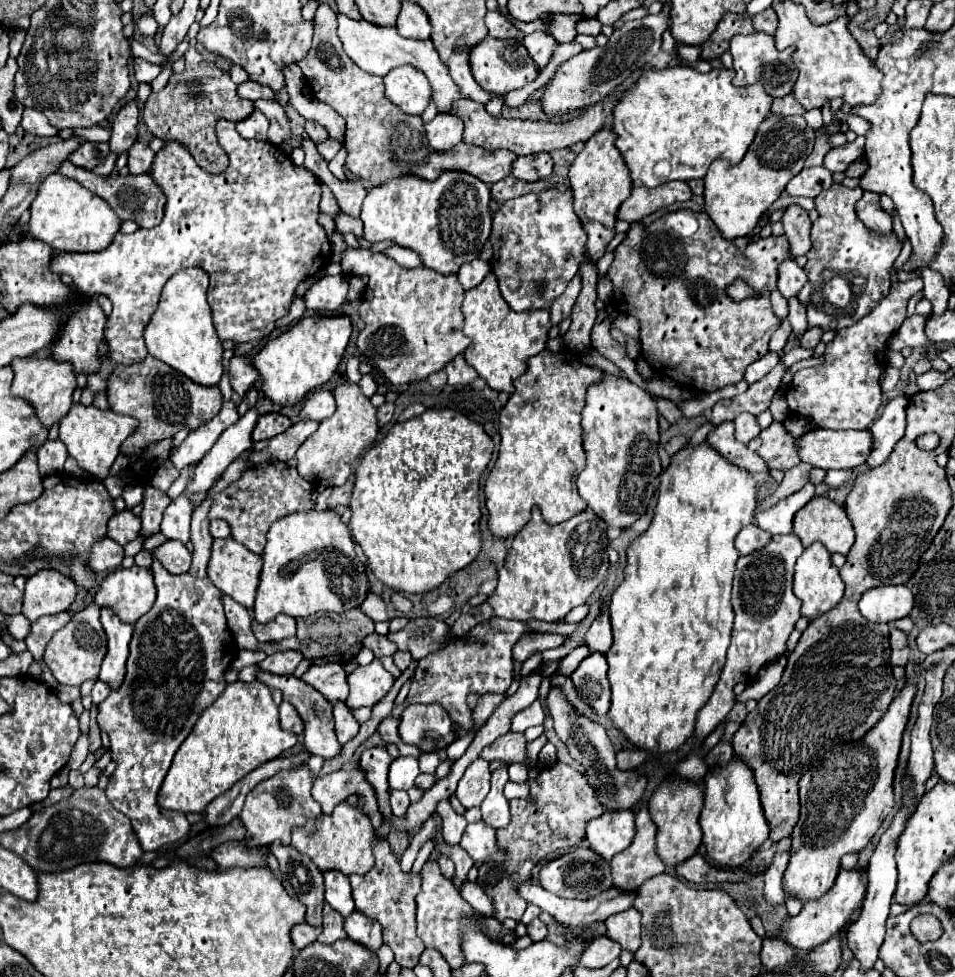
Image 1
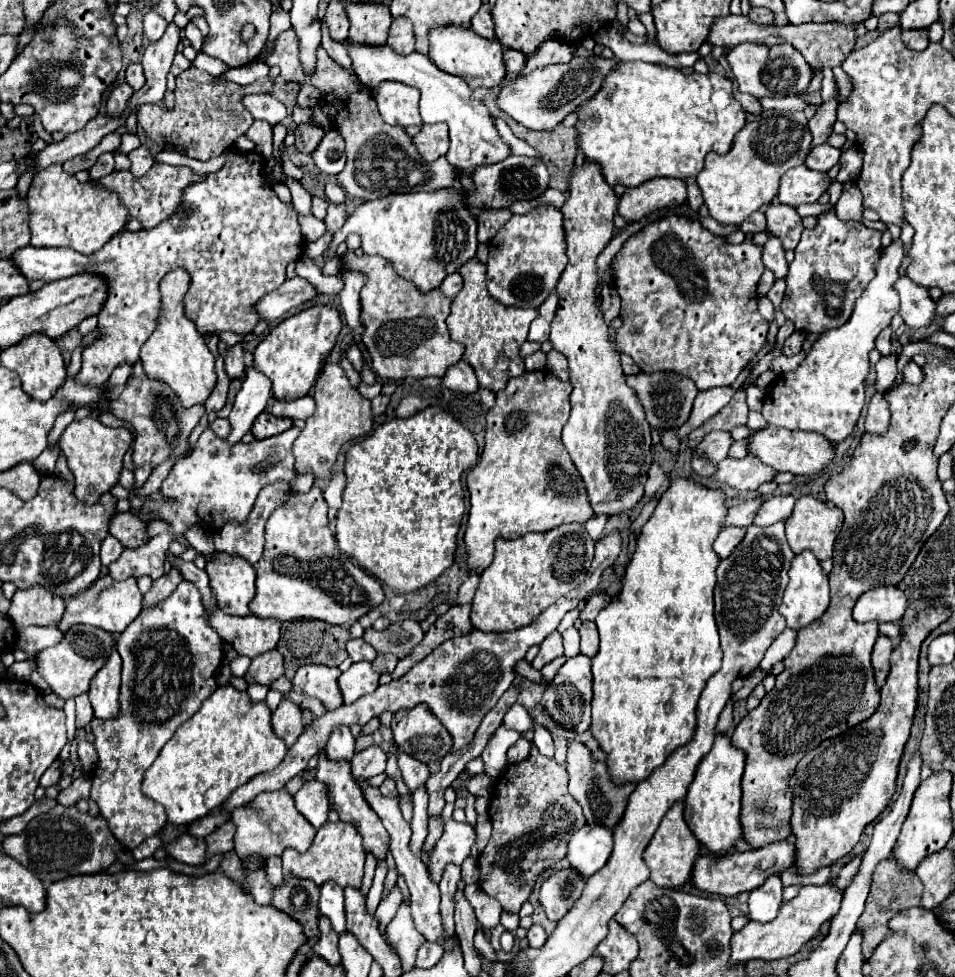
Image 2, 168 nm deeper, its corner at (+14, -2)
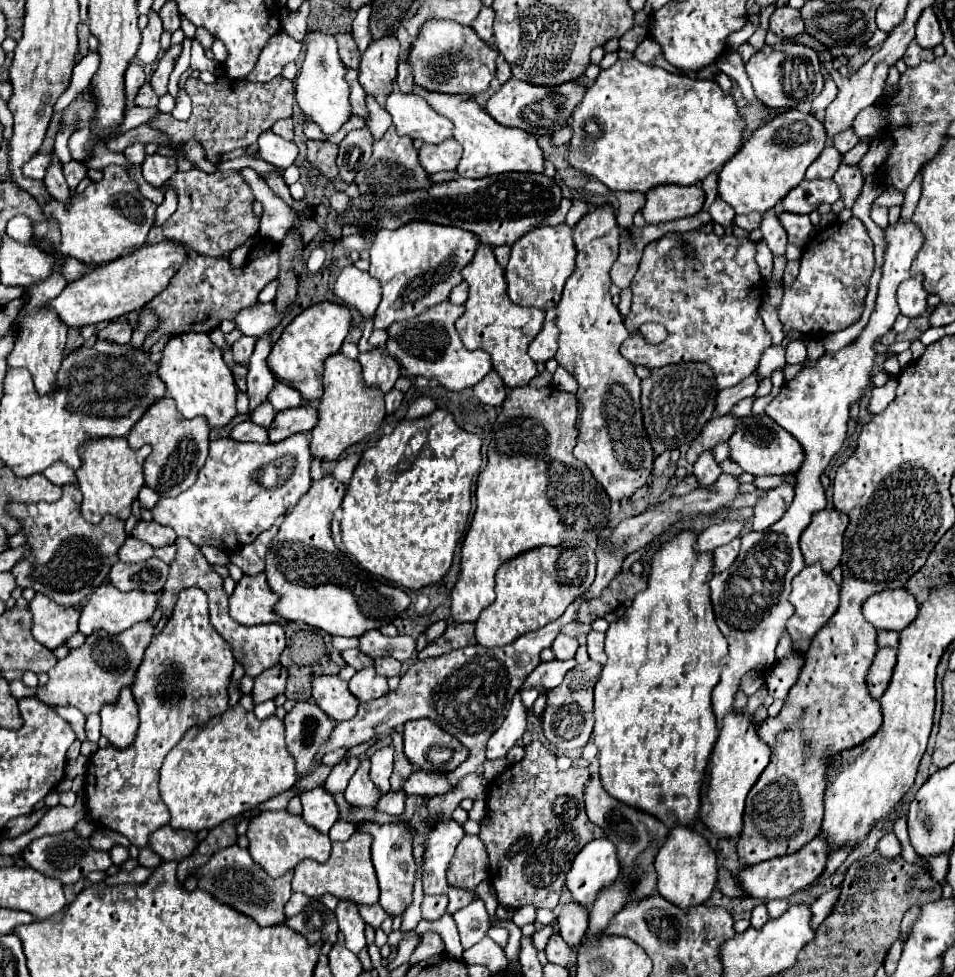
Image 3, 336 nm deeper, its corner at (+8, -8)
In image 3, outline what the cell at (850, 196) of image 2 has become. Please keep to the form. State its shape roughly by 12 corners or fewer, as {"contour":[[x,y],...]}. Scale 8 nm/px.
{"contour":[[842,164],[834,174],[846,208],[862,192],[862,176],[856,166]]}

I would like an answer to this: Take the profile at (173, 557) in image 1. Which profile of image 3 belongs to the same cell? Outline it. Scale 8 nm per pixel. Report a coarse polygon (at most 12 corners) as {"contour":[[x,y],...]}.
{"contour":[[160,558],[116,562],[110,582],[122,590],[160,592],[170,566]]}

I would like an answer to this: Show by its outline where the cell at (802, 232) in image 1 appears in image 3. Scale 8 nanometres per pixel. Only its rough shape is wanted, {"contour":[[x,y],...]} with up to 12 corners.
{"contour":[[782,212],[790,244],[804,248],[814,234],[808,216]]}

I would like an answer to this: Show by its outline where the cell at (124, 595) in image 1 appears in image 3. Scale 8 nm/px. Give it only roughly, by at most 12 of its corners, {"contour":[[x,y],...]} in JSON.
{"contour":[[102,584],[82,608],[80,632],[120,634],[148,620],[158,594]]}

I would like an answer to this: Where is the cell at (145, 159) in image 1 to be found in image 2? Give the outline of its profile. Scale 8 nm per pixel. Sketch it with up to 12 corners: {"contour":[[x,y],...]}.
{"contour":[[146,146],[128,154],[134,176],[144,176],[154,166]]}

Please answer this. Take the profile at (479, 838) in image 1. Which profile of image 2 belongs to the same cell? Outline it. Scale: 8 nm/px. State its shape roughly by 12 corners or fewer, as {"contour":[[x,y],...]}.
{"contour":[[450,818],[430,852],[428,874],[462,864],[476,830]]}

